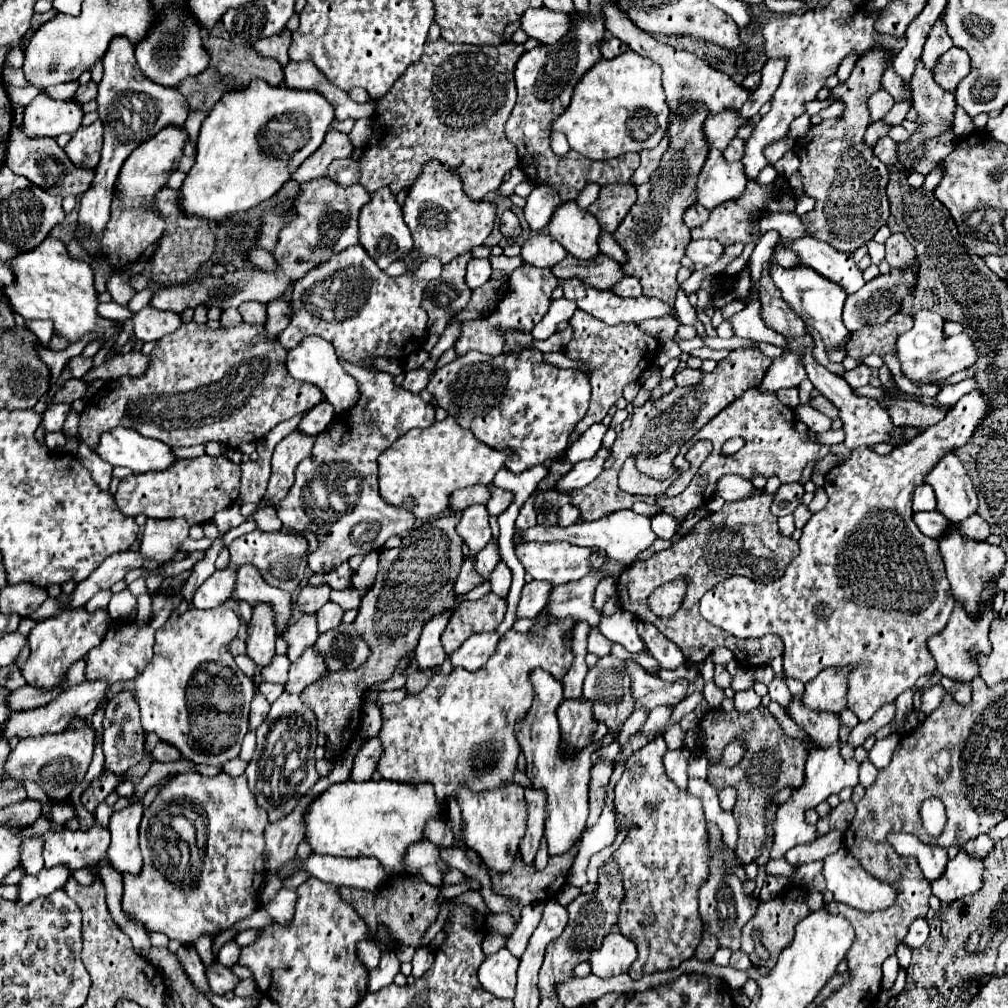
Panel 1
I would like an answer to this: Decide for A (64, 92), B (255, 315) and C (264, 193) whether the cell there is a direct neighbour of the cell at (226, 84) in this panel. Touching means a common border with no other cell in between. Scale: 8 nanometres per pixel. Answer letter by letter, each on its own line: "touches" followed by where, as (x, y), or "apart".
A: apart
B: apart
C: touches (244, 89)

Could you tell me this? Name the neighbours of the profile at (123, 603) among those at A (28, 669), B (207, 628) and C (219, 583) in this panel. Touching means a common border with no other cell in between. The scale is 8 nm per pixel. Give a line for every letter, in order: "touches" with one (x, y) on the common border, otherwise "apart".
A: touches (109, 614)
B: apart
C: apart

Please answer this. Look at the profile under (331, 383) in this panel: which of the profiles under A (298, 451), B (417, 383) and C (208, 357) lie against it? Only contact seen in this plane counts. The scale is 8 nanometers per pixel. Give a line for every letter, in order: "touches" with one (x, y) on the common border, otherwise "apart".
A: apart
B: apart
C: touches (301, 380)

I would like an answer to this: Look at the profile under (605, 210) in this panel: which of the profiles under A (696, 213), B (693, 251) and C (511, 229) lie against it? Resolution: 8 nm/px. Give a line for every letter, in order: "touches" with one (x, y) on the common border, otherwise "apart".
A: apart
B: apart
C: apart

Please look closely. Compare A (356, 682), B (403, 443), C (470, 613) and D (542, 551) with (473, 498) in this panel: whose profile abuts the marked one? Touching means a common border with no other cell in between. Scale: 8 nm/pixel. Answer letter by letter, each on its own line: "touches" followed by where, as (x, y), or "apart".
A: touches (453, 512)
B: touches (462, 488)
C: apart
D: apart

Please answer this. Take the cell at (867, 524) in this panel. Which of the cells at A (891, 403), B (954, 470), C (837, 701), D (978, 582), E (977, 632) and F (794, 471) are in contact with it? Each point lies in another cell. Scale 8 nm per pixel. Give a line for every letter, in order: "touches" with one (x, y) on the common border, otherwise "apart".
A: touches (936, 422)
B: touches (935, 464)
C: touches (846, 677)
D: touches (945, 570)
E: touches (936, 633)
F: apart

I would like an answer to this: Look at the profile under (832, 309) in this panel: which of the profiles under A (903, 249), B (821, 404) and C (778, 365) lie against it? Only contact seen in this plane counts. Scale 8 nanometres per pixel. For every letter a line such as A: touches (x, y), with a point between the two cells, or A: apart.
A: apart
B: apart
C: apart

